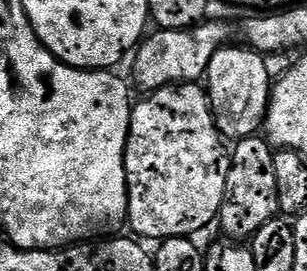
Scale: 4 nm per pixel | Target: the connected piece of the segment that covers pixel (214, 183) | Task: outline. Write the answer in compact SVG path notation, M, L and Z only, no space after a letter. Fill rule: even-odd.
M200 82L178 83L144 98L142 103L134 102L125 146L128 230L142 240L196 236L196 231L214 226L220 216L229 180L230 148L219 133Z

